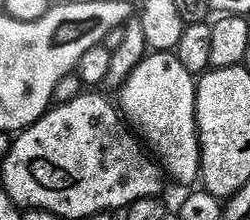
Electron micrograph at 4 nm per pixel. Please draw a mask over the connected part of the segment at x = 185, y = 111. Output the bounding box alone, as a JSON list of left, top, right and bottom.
[120,52,202,182]

